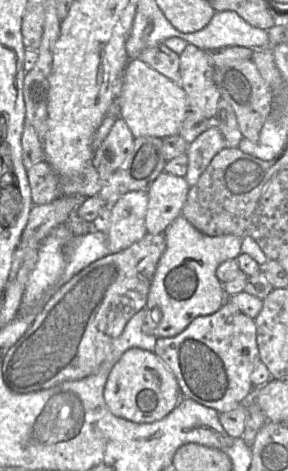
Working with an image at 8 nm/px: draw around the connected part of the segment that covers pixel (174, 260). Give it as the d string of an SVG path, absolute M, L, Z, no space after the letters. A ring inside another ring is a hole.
M182 215L171 223L164 235L166 248L158 262L146 303L147 309L157 307L161 311L156 338L175 337L196 318L212 315L229 302L216 270L221 263L236 260L242 253L241 237L207 236L196 230Z

